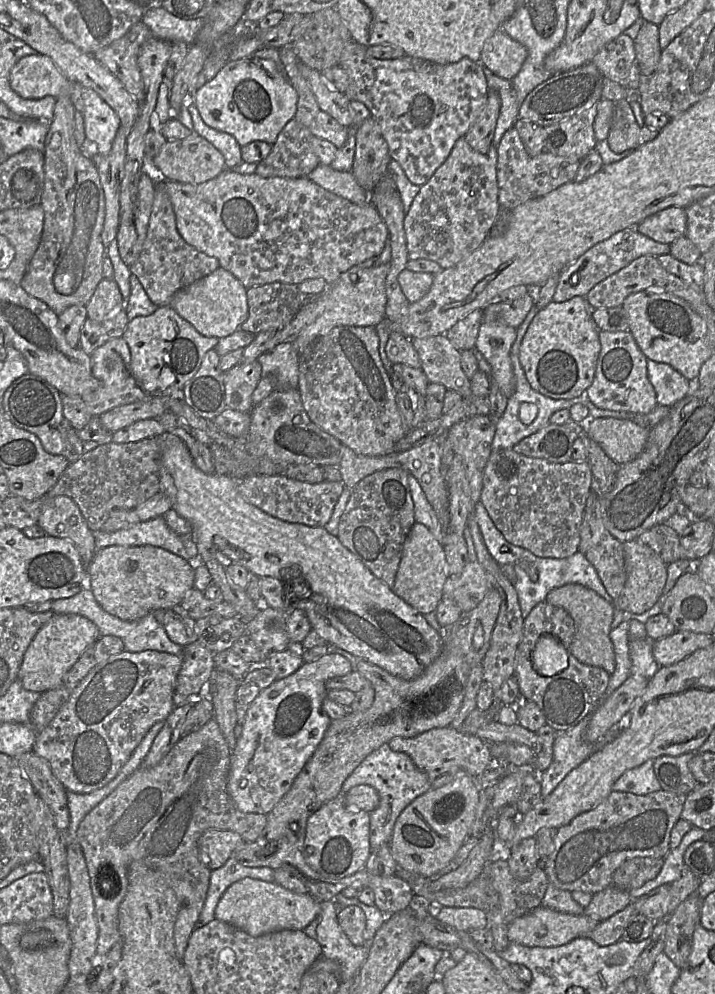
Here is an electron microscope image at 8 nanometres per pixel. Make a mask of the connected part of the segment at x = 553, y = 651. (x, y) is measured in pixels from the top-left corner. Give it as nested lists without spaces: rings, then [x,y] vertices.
[[[545,634],[539,638],[532,653],[534,669],[545,677],[555,676],[568,667],[569,655],[557,638]]]

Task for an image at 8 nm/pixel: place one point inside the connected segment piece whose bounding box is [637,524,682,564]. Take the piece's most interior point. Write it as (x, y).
(661, 538)

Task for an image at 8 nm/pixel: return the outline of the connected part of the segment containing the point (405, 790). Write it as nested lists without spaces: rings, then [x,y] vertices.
[[[383,744],[371,752],[345,779],[341,792],[344,794],[357,785],[369,785],[379,795],[379,804],[369,813],[369,841],[371,851],[389,844],[394,825],[401,812],[417,797],[431,790],[427,775],[416,767],[409,755],[393,751]]]

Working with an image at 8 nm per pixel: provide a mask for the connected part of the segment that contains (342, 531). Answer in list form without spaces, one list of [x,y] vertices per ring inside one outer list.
[[[387,468],[360,480],[351,488],[351,495],[338,525],[337,538],[342,545],[391,590],[404,542],[416,522],[409,475],[403,469]]]

